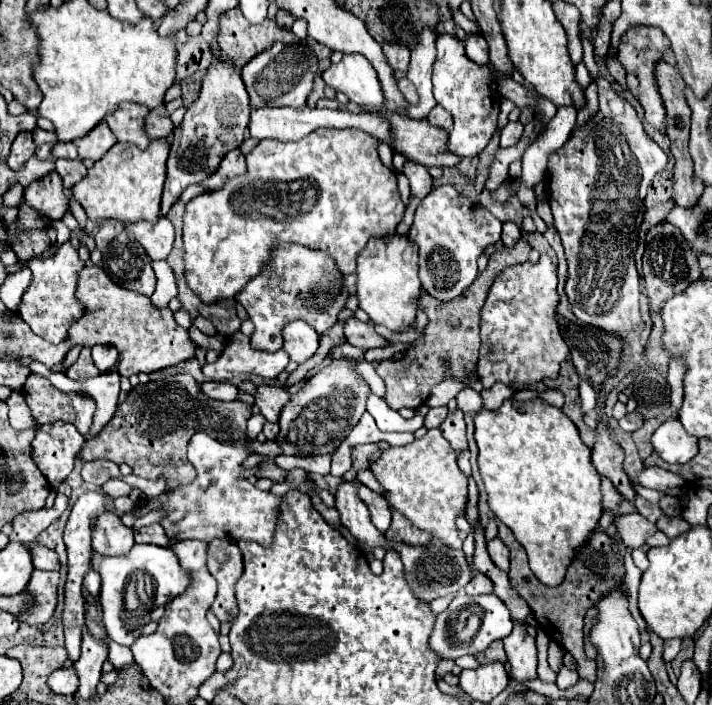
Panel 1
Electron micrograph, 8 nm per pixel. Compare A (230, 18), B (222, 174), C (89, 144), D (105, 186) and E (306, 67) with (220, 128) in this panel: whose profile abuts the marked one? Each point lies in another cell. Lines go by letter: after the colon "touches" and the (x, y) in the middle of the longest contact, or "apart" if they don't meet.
A: touches (231, 62)
B: touches (220, 162)
C: apart
D: touches (164, 181)
E: touches (244, 87)

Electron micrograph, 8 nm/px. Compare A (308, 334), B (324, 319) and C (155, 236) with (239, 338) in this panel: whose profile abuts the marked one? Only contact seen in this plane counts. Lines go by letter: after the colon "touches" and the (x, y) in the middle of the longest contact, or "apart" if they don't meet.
A: touches (286, 352)
B: touches (262, 350)
C: apart

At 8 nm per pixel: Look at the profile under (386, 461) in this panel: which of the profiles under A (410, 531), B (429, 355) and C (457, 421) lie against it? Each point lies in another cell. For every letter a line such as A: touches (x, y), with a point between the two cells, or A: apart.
A: touches (410, 520)
B: apart
C: touches (446, 440)

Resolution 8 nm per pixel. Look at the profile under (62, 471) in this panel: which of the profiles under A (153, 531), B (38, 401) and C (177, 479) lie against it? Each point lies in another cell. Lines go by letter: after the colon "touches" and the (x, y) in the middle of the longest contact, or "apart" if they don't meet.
A: apart
B: touches (66, 422)
C: touches (80, 450)

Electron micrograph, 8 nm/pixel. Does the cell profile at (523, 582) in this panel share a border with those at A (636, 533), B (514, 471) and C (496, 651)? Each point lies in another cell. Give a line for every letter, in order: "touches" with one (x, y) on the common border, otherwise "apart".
A: touches (621, 542)
B: touches (528, 558)
C: apart

